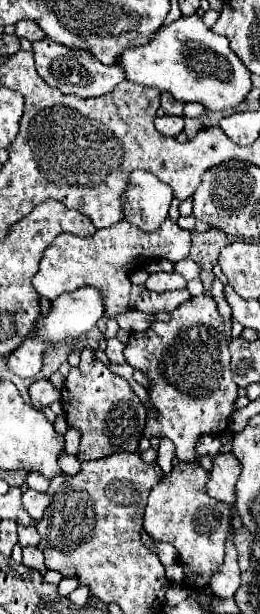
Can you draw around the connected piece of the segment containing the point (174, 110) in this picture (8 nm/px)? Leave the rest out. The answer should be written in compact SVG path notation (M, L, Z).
M162 94L162 108L166 110L166 114L178 114L178 116L184 116L183 114L183 108L184 103L183 102L176 102L170 94Z

